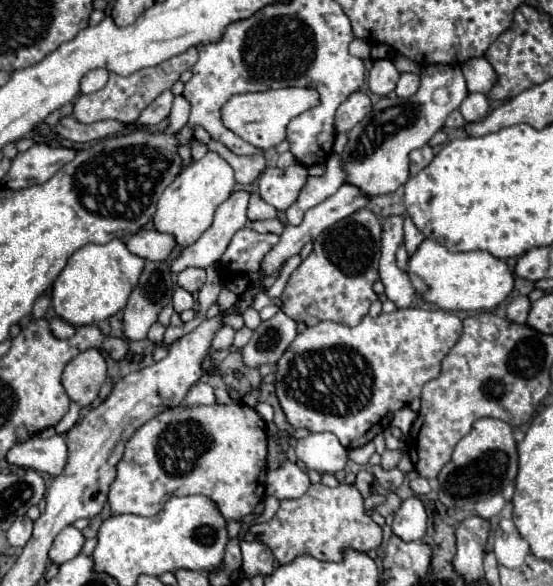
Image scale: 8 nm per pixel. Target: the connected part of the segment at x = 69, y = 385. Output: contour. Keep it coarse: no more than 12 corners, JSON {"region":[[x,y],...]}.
{"region":[[89,349],[67,363],[61,383],[87,407],[105,383],[105,357]]}

